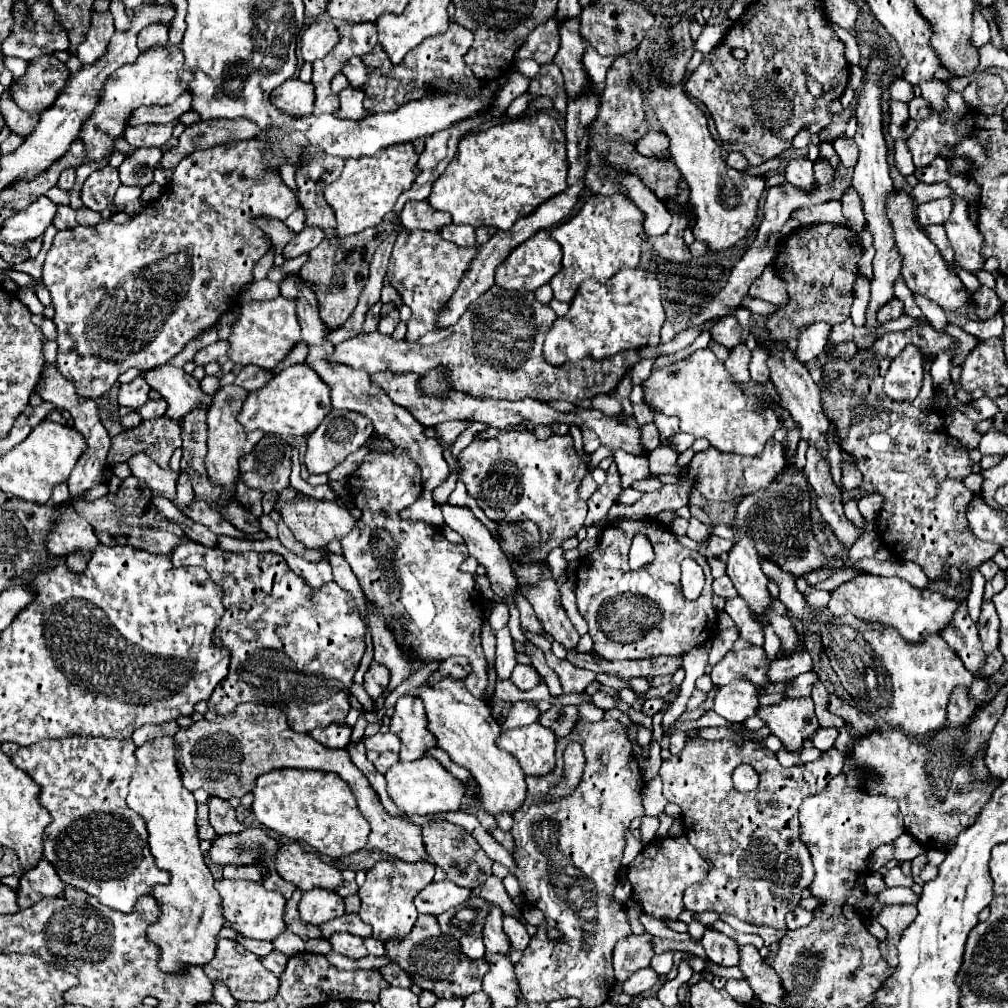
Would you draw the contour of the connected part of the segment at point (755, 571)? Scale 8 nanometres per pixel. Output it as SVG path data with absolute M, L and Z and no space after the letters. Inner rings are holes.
M742 532L728 552L726 574L734 582L738 594L748 602L750 610L756 616L762 616L764 608L770 606L770 596L766 588L768 578L760 570L760 556L754 538L748 532Z

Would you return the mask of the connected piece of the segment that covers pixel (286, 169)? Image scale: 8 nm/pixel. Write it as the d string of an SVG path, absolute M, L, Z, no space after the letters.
M284 163L281 166L281 170L280 170L282 179L284 180L284 182L286 182L287 186L290 186L290 188L292 188L292 190L294 190L296 192L296 196L298 195L298 189L297 189L297 185L296 185L296 181L295 181L295 168L293 168L293 166L289 163Z

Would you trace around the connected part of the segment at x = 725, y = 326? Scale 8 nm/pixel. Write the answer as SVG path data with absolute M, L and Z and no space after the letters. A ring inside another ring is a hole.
M726 316L722 320L718 320L712 328L712 338L720 344L724 344L726 348L734 348L738 344L742 344L742 326L738 324L738 320L734 316Z

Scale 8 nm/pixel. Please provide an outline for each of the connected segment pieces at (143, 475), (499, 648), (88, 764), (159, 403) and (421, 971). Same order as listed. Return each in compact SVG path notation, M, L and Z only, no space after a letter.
M138 452L128 460L130 472L132 476L136 476L140 482L146 482L148 488L152 488L154 492L166 494L168 498L174 500L174 490L176 490L176 480L178 480L178 472L174 470L164 470L160 468L148 454Z
M508 626L496 632L496 672L498 678L510 678L516 666L516 652L512 646L512 636Z
M72 736L52 738L36 742L34 746L20 748L12 760L26 770L34 782L42 788L40 804L50 812L52 822L44 830L44 858L58 870L62 882L86 890L102 904L120 910L124 914L134 912L136 902L150 894L156 884L170 882L168 870L158 870L154 856L148 848L148 832L144 820L126 806L128 782L136 772L136 744L116 738L94 738L94 736Z
M148 400L144 406L140 406L136 410L144 420L150 420L150 418L156 418L156 416L162 416L166 412L166 400Z
M420 914L412 932L404 938L392 938L384 944L386 956L396 962L422 990L432 990L438 998L468 996L482 990L482 978L490 970L490 964L482 960L472 960L462 952L460 942L440 930L438 918L432 914Z

